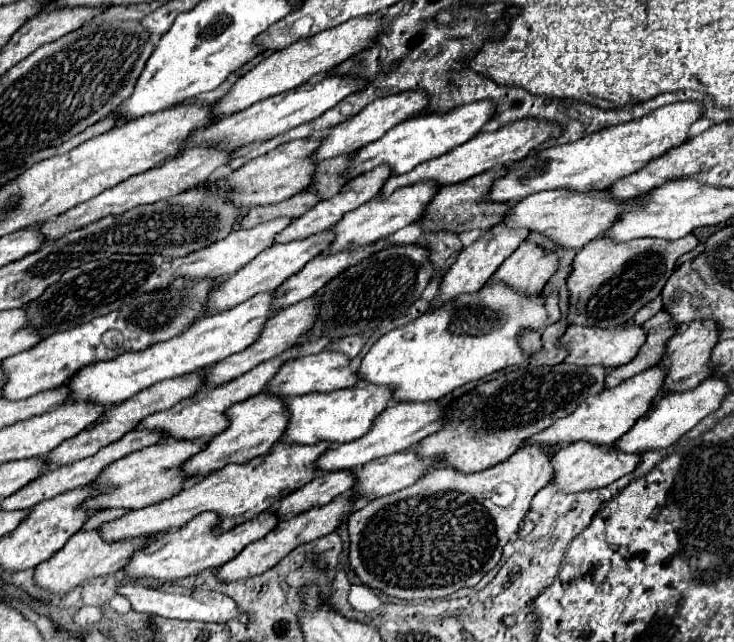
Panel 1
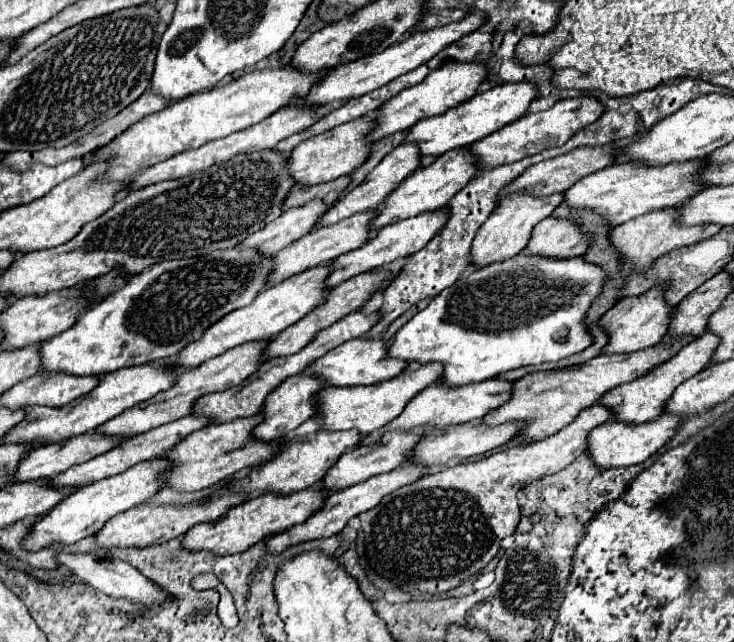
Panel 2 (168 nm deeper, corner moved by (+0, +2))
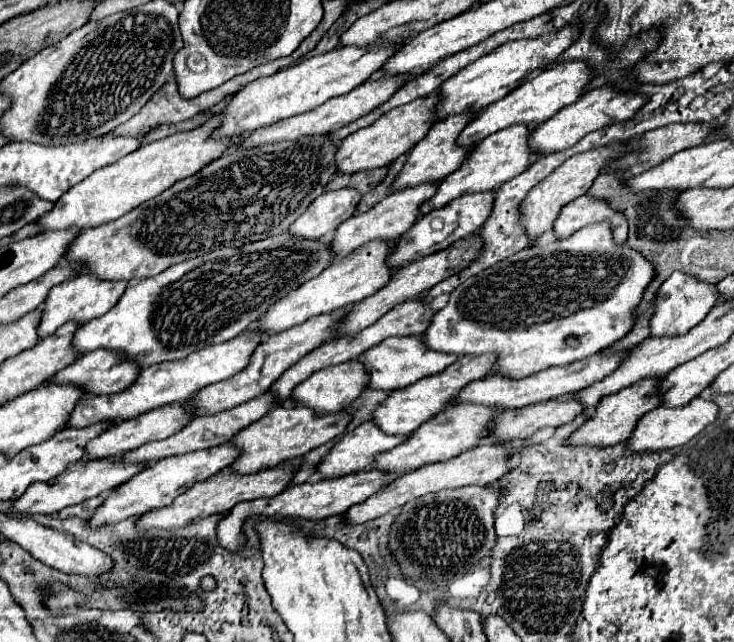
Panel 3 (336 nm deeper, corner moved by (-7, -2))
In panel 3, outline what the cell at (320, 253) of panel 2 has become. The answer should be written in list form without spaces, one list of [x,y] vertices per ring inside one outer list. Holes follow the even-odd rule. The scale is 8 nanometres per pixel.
[[[424,182],[422,186],[412,186],[412,188],[404,188],[400,192],[394,192],[390,196],[386,196],[382,202],[378,202],[374,208],[370,208],[364,214],[354,214],[352,218],[348,218],[346,222],[342,222],[338,226],[338,232],[334,236],[334,240],[330,242],[330,248],[336,256],[346,256],[352,250],[356,250],[358,246],[374,240],[374,238],[382,238],[382,240],[396,240],[400,238],[404,232],[408,232],[416,220],[420,218],[420,214],[416,214],[416,210],[420,210],[420,202],[424,202],[424,198],[432,198],[432,190],[436,190],[436,182]]]

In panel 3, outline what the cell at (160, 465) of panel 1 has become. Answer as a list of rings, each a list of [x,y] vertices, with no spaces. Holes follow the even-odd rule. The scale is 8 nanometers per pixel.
[[[306,406],[274,408],[264,418],[260,418],[258,422],[250,424],[248,428],[240,430],[240,434],[234,436],[232,442],[244,454],[230,466],[230,470],[236,474],[252,474],[252,472],[258,472],[262,468],[278,466],[284,460],[304,456],[310,450],[340,436],[346,430],[346,426],[350,424],[350,420],[352,420],[352,414],[348,410],[342,410],[340,414],[330,414],[328,418],[316,418],[316,414],[312,414],[312,410],[308,410]]]

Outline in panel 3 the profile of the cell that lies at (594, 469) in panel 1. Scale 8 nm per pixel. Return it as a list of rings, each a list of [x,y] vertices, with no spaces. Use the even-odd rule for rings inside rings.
[[[702,396],[694,398],[684,408],[676,408],[676,410],[668,410],[668,406],[658,406],[640,418],[638,426],[628,438],[628,448],[636,452],[644,452],[644,450],[666,450],[674,446],[684,446],[688,440],[692,440],[698,432],[702,432],[708,424],[716,420],[718,420],[718,404]]]

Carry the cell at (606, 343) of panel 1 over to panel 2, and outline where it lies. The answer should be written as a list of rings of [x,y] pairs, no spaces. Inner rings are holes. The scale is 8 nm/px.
[[[663,286],[649,290],[641,296],[623,298],[623,302],[617,302],[609,312],[605,312],[599,320],[599,326],[609,336],[609,342],[603,346],[601,354],[631,354],[637,350],[651,348],[661,342],[661,338],[667,334],[667,324],[673,308],[665,304],[663,300]]]

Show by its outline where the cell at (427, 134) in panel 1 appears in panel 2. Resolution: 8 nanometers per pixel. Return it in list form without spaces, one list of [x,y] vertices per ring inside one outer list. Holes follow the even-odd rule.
[[[531,82],[499,84],[495,88],[489,88],[485,92],[475,94],[471,100],[461,102],[459,106],[451,108],[445,114],[439,114],[433,118],[423,118],[423,122],[413,124],[407,130],[403,144],[417,144],[421,156],[441,156],[453,148],[469,146],[477,140],[493,134],[501,126],[517,120],[529,108],[535,94],[537,94],[537,90],[535,90],[535,86],[531,86]]]

